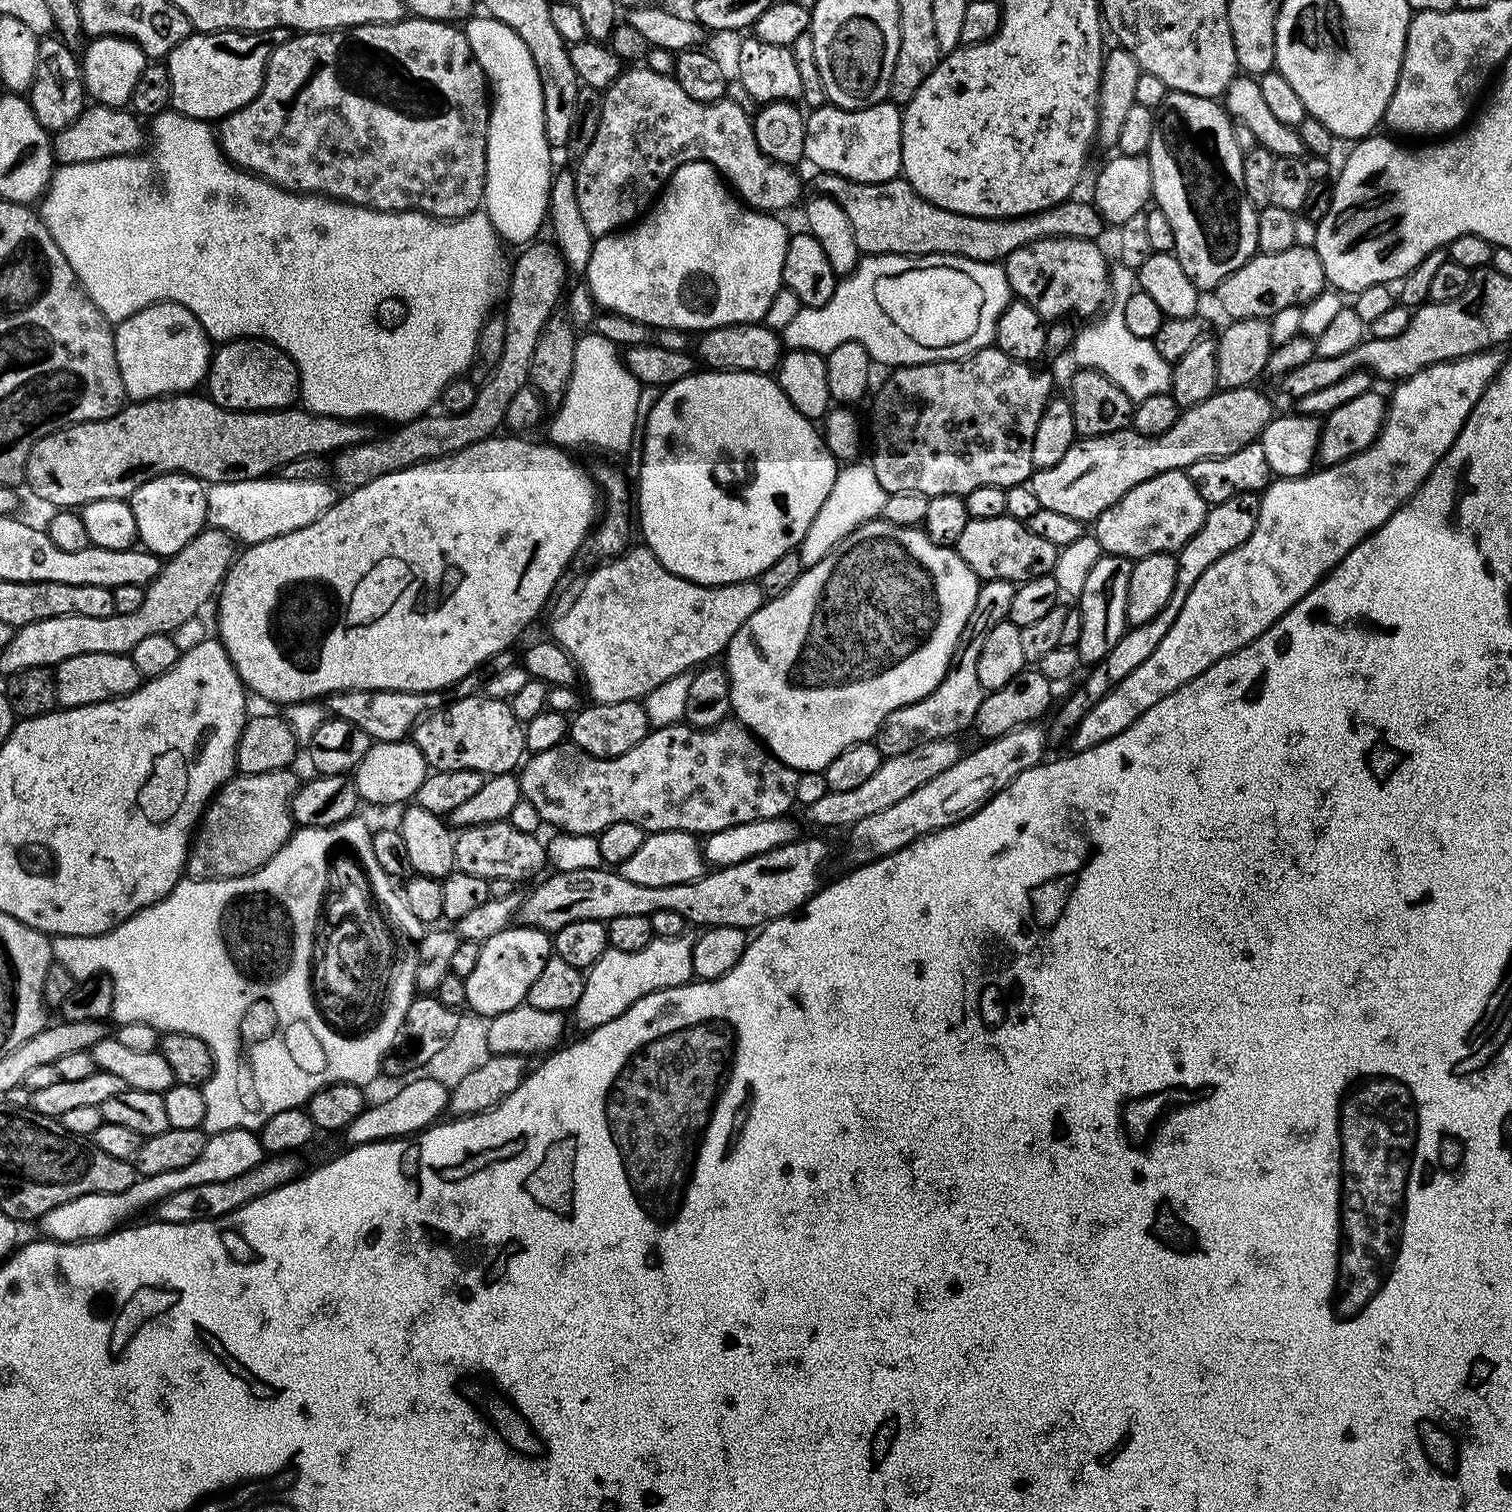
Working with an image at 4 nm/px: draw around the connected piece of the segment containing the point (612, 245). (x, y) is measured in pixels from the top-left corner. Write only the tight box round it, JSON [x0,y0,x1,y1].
[586,160,790,334]

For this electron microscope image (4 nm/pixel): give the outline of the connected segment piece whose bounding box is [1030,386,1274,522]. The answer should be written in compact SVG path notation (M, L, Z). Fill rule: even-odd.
M1249 386L1246 388L1226 388L1218 390L1210 398L1206 398L1206 402L1198 402L1198 406L1193 408L1185 408L1180 413L1178 422L1174 422L1174 426L1170 426L1170 430L1166 430L1166 434L1161 436L1143 436L1138 434L1131 427L1126 427L1121 432L1114 434L1102 434L1101 436L1086 436L1077 438L1070 446L1066 454L1054 466L1048 466L1046 469L1037 468L1033 471L1030 481L1035 496L1038 498L1041 508L1046 510L1054 510L1057 514L1066 514L1070 518L1078 518L1085 522L1094 522L1102 514L1102 510L1110 510L1110 506L1114 506L1114 502L1118 502L1118 498L1122 498L1122 494L1126 494L1126 490L1130 490L1134 486L1138 486L1138 482L1146 482L1150 478L1154 478L1163 472L1174 472L1177 470L1187 470L1194 462L1202 462L1206 458L1214 458L1215 456L1225 456L1226 454L1234 454L1234 450L1242 450L1242 446L1250 446L1257 443L1265 426L1272 421L1274 409L1268 401L1268 396L1264 392L1259 392L1259 387Z

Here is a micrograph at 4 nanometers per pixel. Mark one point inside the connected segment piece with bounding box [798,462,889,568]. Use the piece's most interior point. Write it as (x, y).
(857, 497)

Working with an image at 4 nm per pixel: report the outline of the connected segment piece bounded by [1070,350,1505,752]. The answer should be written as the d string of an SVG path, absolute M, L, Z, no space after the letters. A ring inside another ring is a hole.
M1496 350L1475 352L1469 356L1463 356L1460 360L1444 360L1440 364L1432 364L1428 368L1418 370L1418 374L1414 374L1408 380L1399 381L1393 387L1396 389L1393 390L1392 397L1389 395L1386 400L1386 415L1384 426L1380 429L1380 437L1369 448L1362 450L1356 456L1351 456L1348 460L1321 467L1319 469L1321 472L1313 470L1306 476L1273 479L1260 496L1258 522L1254 526L1254 534L1250 534L1250 538L1246 538L1246 542L1242 542L1242 546L1238 546L1234 550L1230 550L1230 554L1218 558L1218 562L1214 562L1214 566L1210 566L1210 570L1206 570L1206 574L1202 574L1202 578L1198 578L1194 590L1190 590L1189 596L1186 597L1182 610L1178 610L1178 618L1174 618L1174 626L1170 626L1170 630L1166 630L1166 634L1162 638L1162 642L1158 642L1154 654L1150 654L1150 658L1146 658L1146 662L1142 662L1142 666L1138 666L1138 670L1130 670L1129 676L1122 678L1122 682L1118 682L1118 686L1114 686L1114 690L1110 690L1110 694L1106 694L1106 698L1102 698L1102 702L1095 704L1086 714L1086 718L1082 718L1082 722L1078 722L1076 729L1070 733L1070 744L1073 744L1073 749L1076 752L1090 750L1094 746L1122 734L1122 730L1126 730L1126 726L1130 726L1138 718L1142 718L1142 714L1146 714L1146 710L1150 710L1150 706L1162 702L1162 698L1166 698L1166 694L1174 694L1174 690L1178 690L1178 686L1186 686L1186 682L1198 678L1198 674L1210 670L1210 666L1214 666L1214 662L1218 662L1222 658L1234 654L1242 646L1254 642L1266 630L1270 630L1270 626L1274 626L1274 622L1278 622L1278 618L1282 618L1282 614L1286 614L1295 604L1302 602L1302 598L1306 598L1306 594L1310 594L1310 590L1314 590L1314 586L1318 586L1321 580L1338 566L1338 562L1342 562L1342 558L1346 558L1346 554L1350 554L1350 550L1354 550L1354 546L1358 546L1358 542L1365 540L1370 533L1378 531L1420 489L1420 483L1432 473L1434 466L1450 450L1450 446L1454 446L1466 418L1470 418L1470 410L1474 410L1478 398L1482 398L1482 394L1488 388L1488 383L1498 375L1501 366L1504 365L1505 357L1499 356L1498 353L1499 351Z

